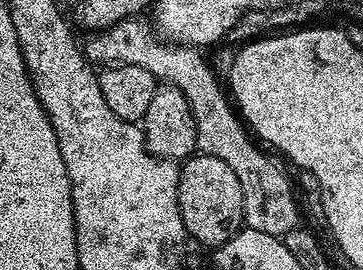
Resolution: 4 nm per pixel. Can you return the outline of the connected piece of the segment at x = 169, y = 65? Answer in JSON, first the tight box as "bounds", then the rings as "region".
{"bounds":[84,18,300,238],"region":[[[131,18],[113,24],[111,28],[95,31],[91,35],[94,37],[84,44],[86,59],[98,66],[144,66],[144,70],[152,73],[155,80],[179,88],[184,98],[188,98],[190,109],[194,112],[198,148],[207,156],[215,156],[228,162],[228,166],[232,166],[232,171],[236,173],[236,178],[240,178],[240,190],[244,194],[245,227],[260,230],[260,234],[285,238],[300,224],[300,200],[299,197],[298,200],[294,197],[296,188],[292,183],[292,176],[273,160],[275,157],[269,151],[261,152],[257,148],[259,145],[252,139],[247,125],[228,99],[223,81],[222,84],[218,81],[209,62],[198,53],[201,51],[194,46],[163,42],[147,21],[146,24],[142,18]]]}

